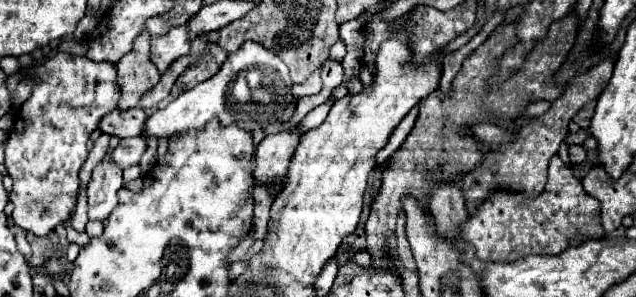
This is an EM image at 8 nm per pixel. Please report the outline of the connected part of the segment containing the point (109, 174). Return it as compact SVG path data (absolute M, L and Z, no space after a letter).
M100 161L92 171L92 181L88 183L88 219L104 221L118 205L118 189L122 187L122 171L112 169L108 161Z

